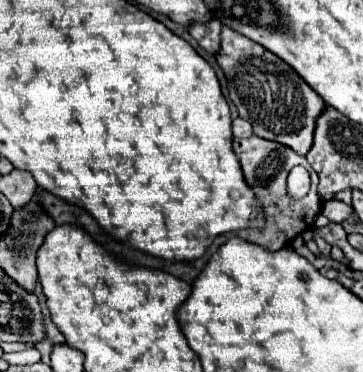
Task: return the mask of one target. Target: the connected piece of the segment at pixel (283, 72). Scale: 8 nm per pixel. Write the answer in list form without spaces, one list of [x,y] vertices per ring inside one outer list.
[[[223,26],[221,30],[221,50],[217,52],[217,64],[227,76],[229,98],[237,106],[239,116],[251,122],[257,136],[285,144],[297,154],[309,152],[313,144],[315,118],[323,110],[323,100],[289,64],[229,26]]]

